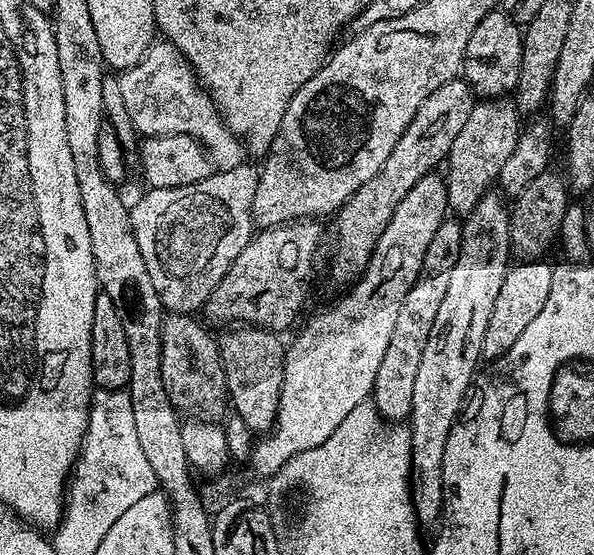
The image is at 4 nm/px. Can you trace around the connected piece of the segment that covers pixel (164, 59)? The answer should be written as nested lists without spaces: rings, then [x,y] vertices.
[[[166,40],[152,42],[143,59],[133,68],[122,71],[118,79],[121,100],[125,100],[125,112],[129,112],[129,120],[134,124],[136,131],[154,132],[155,134],[188,134],[191,138],[196,138],[203,145],[216,171],[232,170],[244,165],[245,147],[243,143],[223,122],[219,109],[211,103],[207,91],[200,86],[199,79],[192,74],[191,65],[184,60],[182,54],[177,52],[174,44]]]

